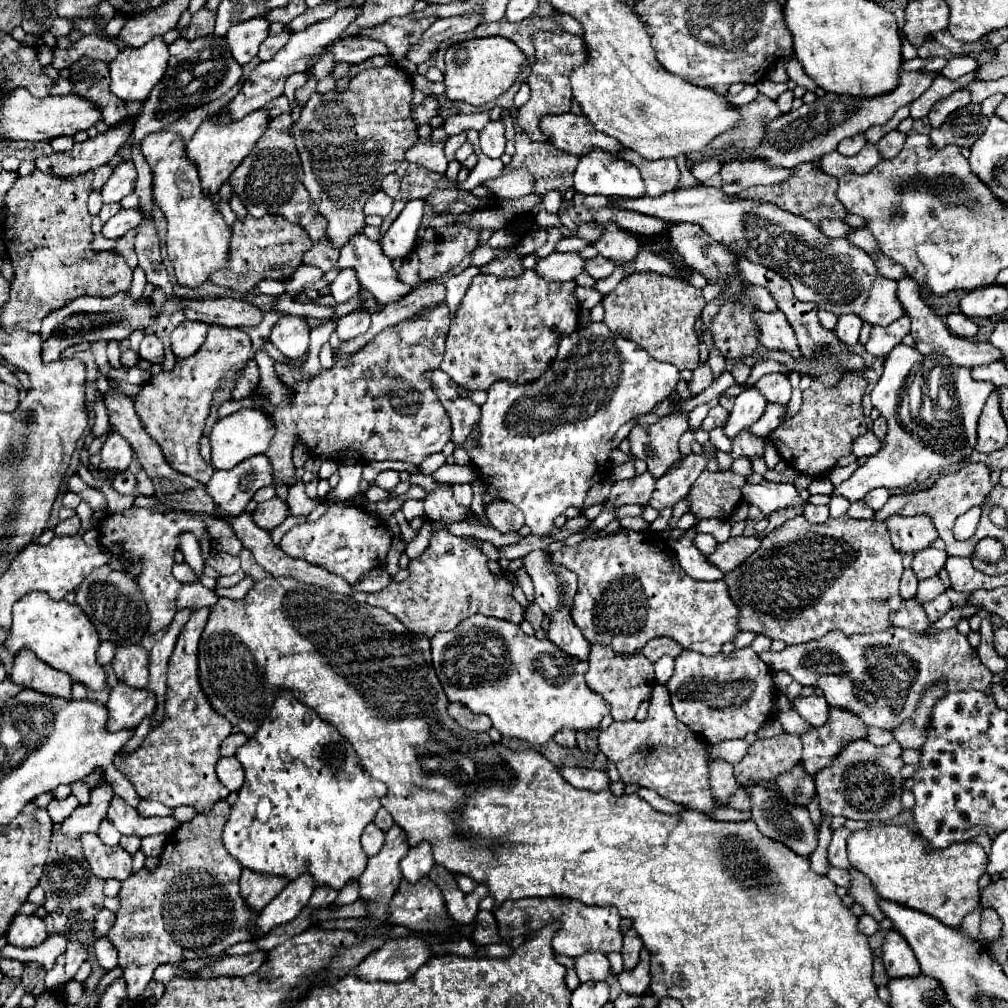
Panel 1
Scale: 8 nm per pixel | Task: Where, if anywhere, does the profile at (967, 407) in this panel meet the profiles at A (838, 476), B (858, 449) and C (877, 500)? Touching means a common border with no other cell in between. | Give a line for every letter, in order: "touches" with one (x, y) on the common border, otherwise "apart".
A: touches (847, 478)
B: touches (877, 452)
C: touches (873, 489)

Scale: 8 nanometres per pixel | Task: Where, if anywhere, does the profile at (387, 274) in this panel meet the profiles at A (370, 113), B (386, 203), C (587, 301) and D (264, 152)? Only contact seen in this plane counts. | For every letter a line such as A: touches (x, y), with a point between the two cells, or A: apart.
A: touches (350, 239)
B: apart
C: apart
D: touches (337, 258)

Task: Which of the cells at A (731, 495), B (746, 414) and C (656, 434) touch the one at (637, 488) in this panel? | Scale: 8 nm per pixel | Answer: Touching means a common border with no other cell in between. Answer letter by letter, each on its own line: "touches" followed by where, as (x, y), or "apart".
A: apart
B: apart
C: touches (651, 474)

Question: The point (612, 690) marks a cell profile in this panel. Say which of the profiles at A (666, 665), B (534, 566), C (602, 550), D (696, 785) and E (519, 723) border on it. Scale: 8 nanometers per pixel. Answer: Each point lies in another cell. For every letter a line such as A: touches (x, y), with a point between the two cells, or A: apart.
A: touches (654, 673)
B: touches (589, 653)
C: touches (613, 650)
D: touches (624, 720)
E: touches (594, 691)

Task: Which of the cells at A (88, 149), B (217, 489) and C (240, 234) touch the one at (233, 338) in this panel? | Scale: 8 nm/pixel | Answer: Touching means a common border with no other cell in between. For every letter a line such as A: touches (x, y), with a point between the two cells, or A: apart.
A: apart
B: touches (210, 477)
C: apart

